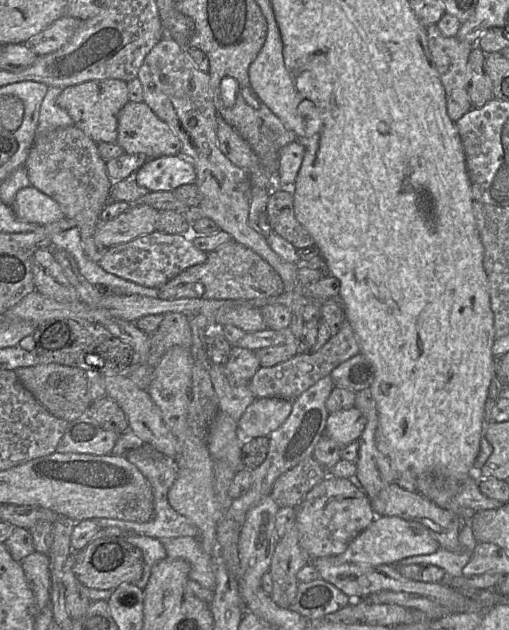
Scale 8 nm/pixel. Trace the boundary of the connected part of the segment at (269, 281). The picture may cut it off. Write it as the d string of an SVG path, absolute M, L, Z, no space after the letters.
M234 241L208 253L207 260L190 267L158 288L162 300L260 300L278 296L285 291L279 274L261 256Z

